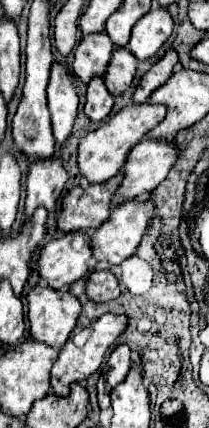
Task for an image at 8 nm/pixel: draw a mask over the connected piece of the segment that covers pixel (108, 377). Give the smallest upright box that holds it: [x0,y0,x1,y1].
[97,343,131,409]

